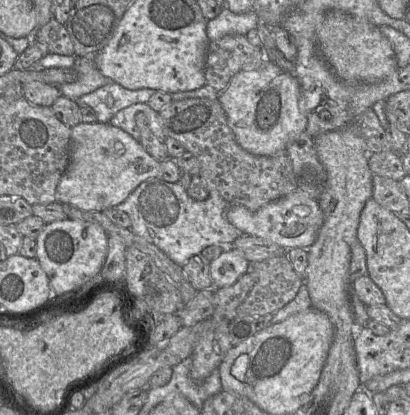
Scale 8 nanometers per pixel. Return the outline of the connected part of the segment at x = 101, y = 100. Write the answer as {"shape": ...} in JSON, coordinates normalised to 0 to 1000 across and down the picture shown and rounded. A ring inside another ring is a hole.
{"shape":[[[266,200],[198,231],[185,243],[195,258],[222,258],[239,294],[268,296],[288,267],[324,251],[359,248],[376,222],[378,217],[363,212],[315,217],[293,202]]]}

